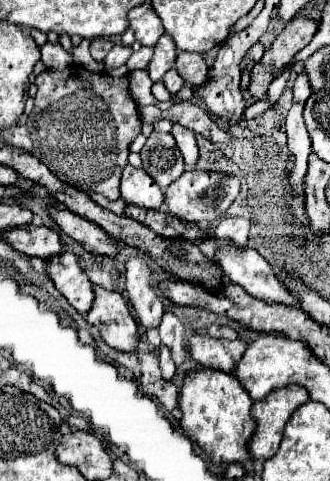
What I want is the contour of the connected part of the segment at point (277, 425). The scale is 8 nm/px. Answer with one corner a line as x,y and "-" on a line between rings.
286,386
252,404
252,418
256,420
256,430
248,442
248,452
252,458
268,460
278,452
286,422
304,402
308,402
306,388

